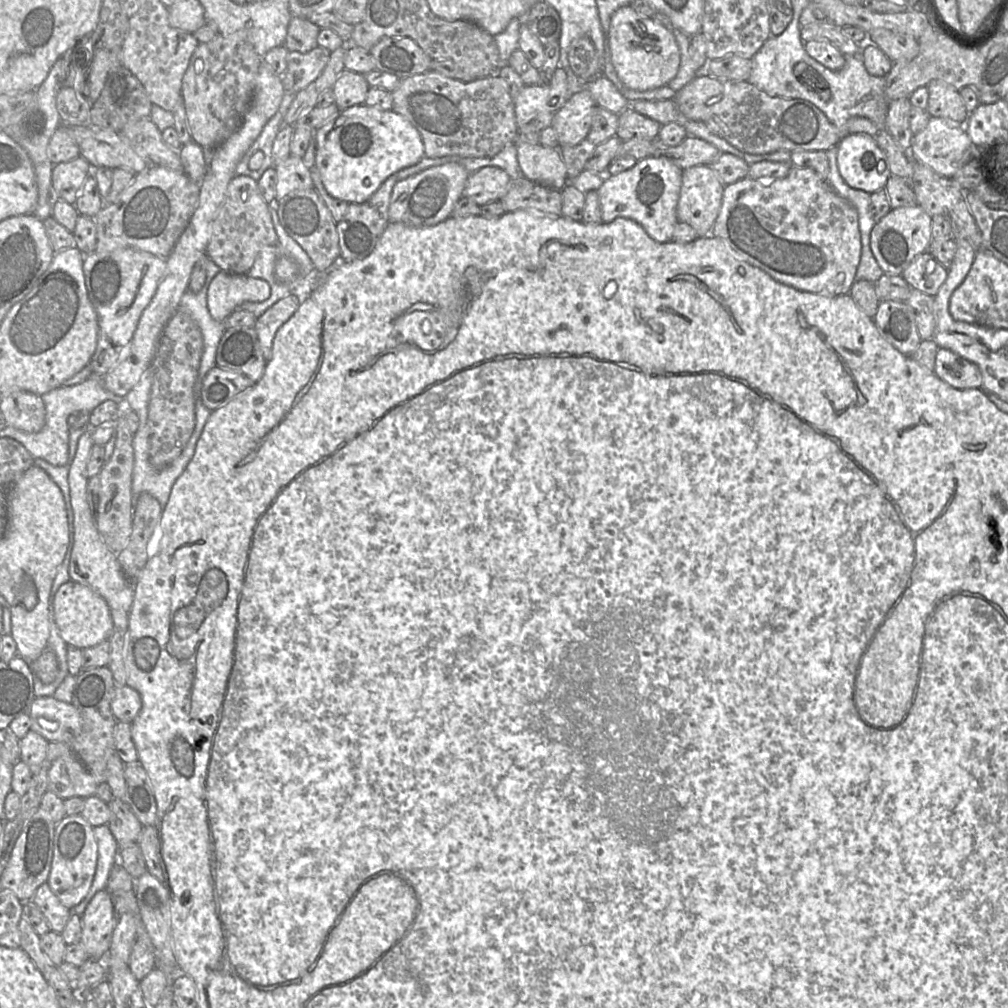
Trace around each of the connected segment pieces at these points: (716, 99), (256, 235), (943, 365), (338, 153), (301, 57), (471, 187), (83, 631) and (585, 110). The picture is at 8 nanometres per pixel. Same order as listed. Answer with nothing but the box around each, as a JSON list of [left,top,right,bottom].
[[674,72,913,181],[205,175,276,274],[935,348,983,390],[315,104,425,203],[281,47,331,95],[463,167,510,206],[53,581,114,649],[551,92,597,146]]

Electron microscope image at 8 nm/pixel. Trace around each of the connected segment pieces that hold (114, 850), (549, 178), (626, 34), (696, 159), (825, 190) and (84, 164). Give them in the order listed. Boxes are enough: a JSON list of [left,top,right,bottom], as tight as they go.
[[70,825,119,915],[514,134,568,190],[606,5,680,91],[653,135,721,170],[710,167,862,296],[52,156,92,204]]

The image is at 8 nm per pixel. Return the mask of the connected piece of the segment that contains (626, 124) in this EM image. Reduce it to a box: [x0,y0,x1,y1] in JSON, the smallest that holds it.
[616,107,662,141]

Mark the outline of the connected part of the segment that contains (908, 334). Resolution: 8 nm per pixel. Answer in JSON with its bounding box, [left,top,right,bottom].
[873,301,922,356]

